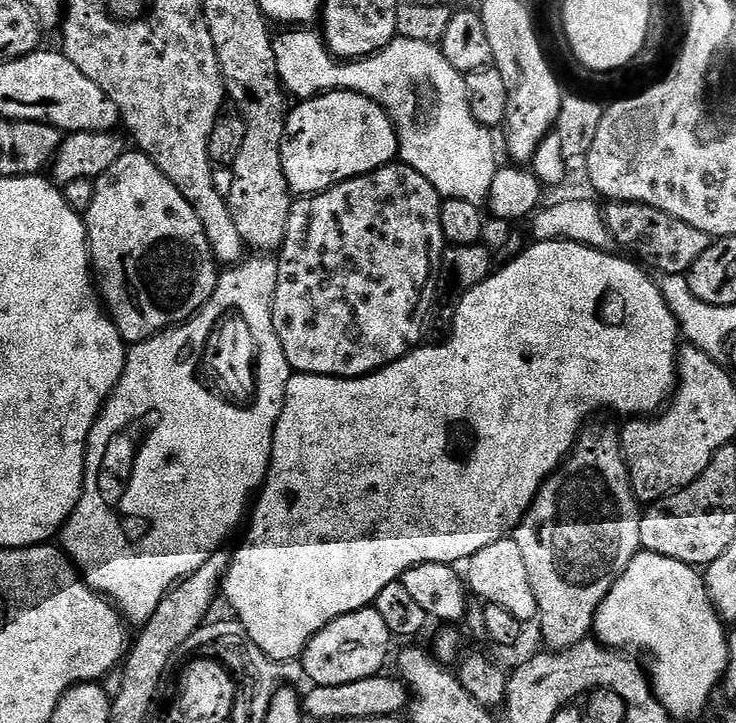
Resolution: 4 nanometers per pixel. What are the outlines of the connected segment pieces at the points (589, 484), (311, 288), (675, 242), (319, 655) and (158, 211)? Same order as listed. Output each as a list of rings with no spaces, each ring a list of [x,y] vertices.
[[[589,423],[581,431],[580,437],[576,440],[576,445],[573,446],[568,459],[560,465],[557,471],[549,476],[548,480],[538,490],[534,502],[528,508],[526,515],[520,520],[520,525],[516,527],[514,533],[518,550],[522,550],[522,562],[526,562],[526,574],[530,574],[530,586],[534,586],[534,598],[538,602],[538,610],[540,611],[538,617],[540,632],[544,635],[545,642],[548,643],[545,645],[552,650],[573,648],[575,644],[581,644],[593,635],[596,626],[596,615],[606,598],[606,594],[610,594],[614,582],[618,582],[618,578],[624,573],[626,566],[630,566],[630,562],[636,557],[637,552],[641,551],[640,518],[642,508],[636,499],[636,493],[632,490],[632,478],[628,474],[628,463],[624,461],[624,451],[620,445],[620,434],[617,425],[591,424]]]
[[[393,162],[384,168],[374,170],[365,176],[355,176],[330,190],[319,192],[316,196],[297,199],[290,210],[290,222],[286,226],[284,245],[278,250],[278,286],[272,299],[272,317],[274,318],[274,339],[282,342],[288,364],[293,373],[305,372],[311,376],[369,376],[387,364],[402,359],[409,351],[421,343],[424,336],[424,323],[432,312],[432,303],[436,300],[436,287],[440,284],[440,272],[444,262],[446,241],[442,234],[440,205],[442,197],[434,190],[418,170],[409,164]]]
[[[614,200],[605,203],[602,211],[615,243],[629,248],[633,252],[629,253],[637,261],[643,262],[649,269],[657,268],[657,273],[665,276],[686,274],[714,242],[713,237],[707,236],[695,226],[690,226],[690,222],[682,222],[682,218],[674,218],[670,213],[658,210],[654,206]]]
[[[374,606],[342,614],[334,618],[334,622],[318,630],[314,638],[310,638],[302,657],[304,672],[317,688],[346,686],[346,682],[362,682],[362,678],[378,676],[385,671],[384,663],[388,660],[388,651],[391,650],[392,643],[392,632]]]
[[[139,150],[125,151],[124,156],[118,158],[118,162],[114,162],[114,166],[110,166],[110,170],[106,170],[106,174],[97,176],[94,183],[96,185],[94,202],[90,202],[90,210],[86,214],[88,254],[90,267],[94,273],[94,283],[100,293],[101,301],[108,315],[116,324],[117,330],[120,331],[125,345],[141,344],[143,340],[149,340],[152,336],[165,332],[168,328],[175,328],[176,325],[183,324],[185,320],[192,319],[196,313],[202,311],[206,302],[212,298],[216,284],[220,281],[221,269],[217,265],[216,256],[206,238],[206,230],[202,230],[202,222],[198,222],[198,214],[194,214],[194,206],[180,193],[178,186],[174,186],[174,182],[170,182],[170,178],[166,178],[166,174],[162,174],[162,170],[158,170],[152,157]]]

